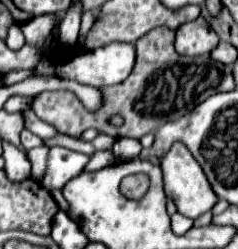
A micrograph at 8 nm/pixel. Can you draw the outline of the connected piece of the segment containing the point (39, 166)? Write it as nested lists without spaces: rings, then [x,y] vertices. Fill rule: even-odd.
[[[37,147],[37,149],[27,151],[27,159],[33,165],[31,179],[41,181],[45,177],[45,171],[47,171],[47,153],[49,153],[49,147]]]

